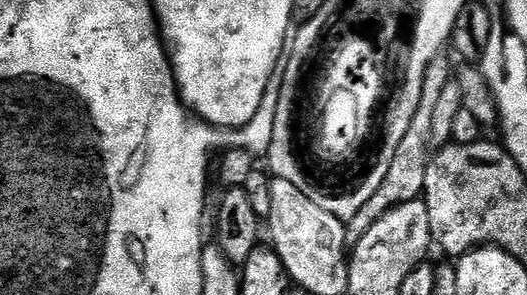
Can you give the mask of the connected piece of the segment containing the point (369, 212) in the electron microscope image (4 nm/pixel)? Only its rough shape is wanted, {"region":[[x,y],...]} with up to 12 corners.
{"region":[[449,62],[427,64],[419,108],[383,184],[348,219],[345,241],[399,204],[424,195],[433,113],[451,81]]}

